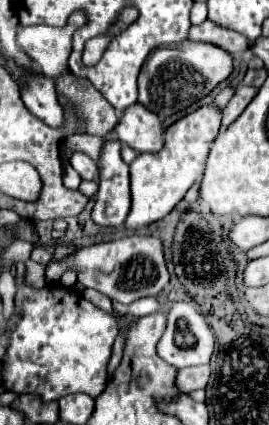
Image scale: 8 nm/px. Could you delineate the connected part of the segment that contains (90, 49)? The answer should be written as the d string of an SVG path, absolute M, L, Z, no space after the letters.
M101 36L101 38L93 38L93 40L86 42L82 55L83 63L86 66L94 66L99 62L103 50L107 48L107 40L109 40L109 38L103 38L103 36Z

